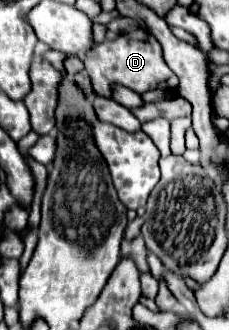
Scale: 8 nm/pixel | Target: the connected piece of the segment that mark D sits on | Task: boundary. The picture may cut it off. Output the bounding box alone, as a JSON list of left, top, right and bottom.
[84,30,178,97]

